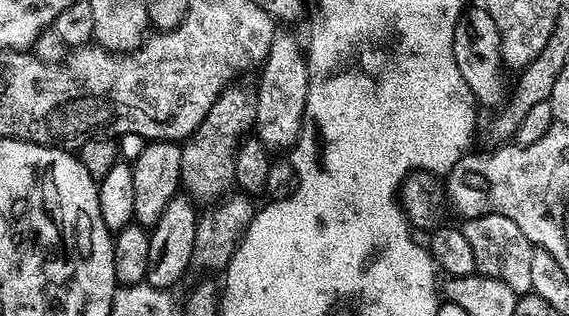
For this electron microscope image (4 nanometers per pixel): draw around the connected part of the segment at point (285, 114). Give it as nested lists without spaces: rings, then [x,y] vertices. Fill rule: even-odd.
[[[274,35],[271,50],[265,63],[259,69],[261,81],[255,85],[257,97],[256,139],[266,149],[289,148],[300,136],[303,136],[305,123],[305,99],[309,89],[309,65],[306,53],[297,45],[293,36]]]

